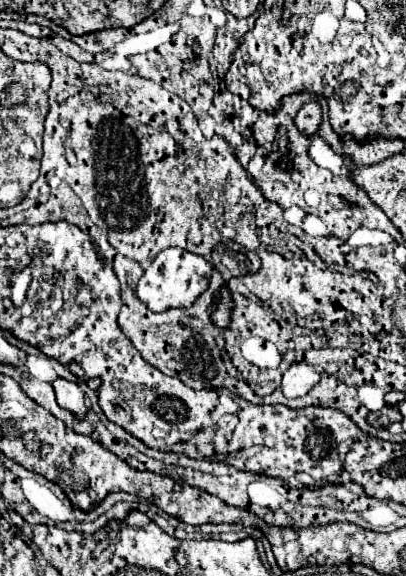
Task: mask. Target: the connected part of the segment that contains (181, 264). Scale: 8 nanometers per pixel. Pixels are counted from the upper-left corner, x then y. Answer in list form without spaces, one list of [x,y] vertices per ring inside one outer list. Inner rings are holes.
[[[169,247],[165,251],[161,251],[153,259],[153,263],[145,269],[145,273],[137,285],[137,295],[155,313],[167,311],[171,307],[189,307],[207,289],[209,279],[211,279],[211,263],[209,261],[205,261],[203,257],[189,253],[185,249]]]

